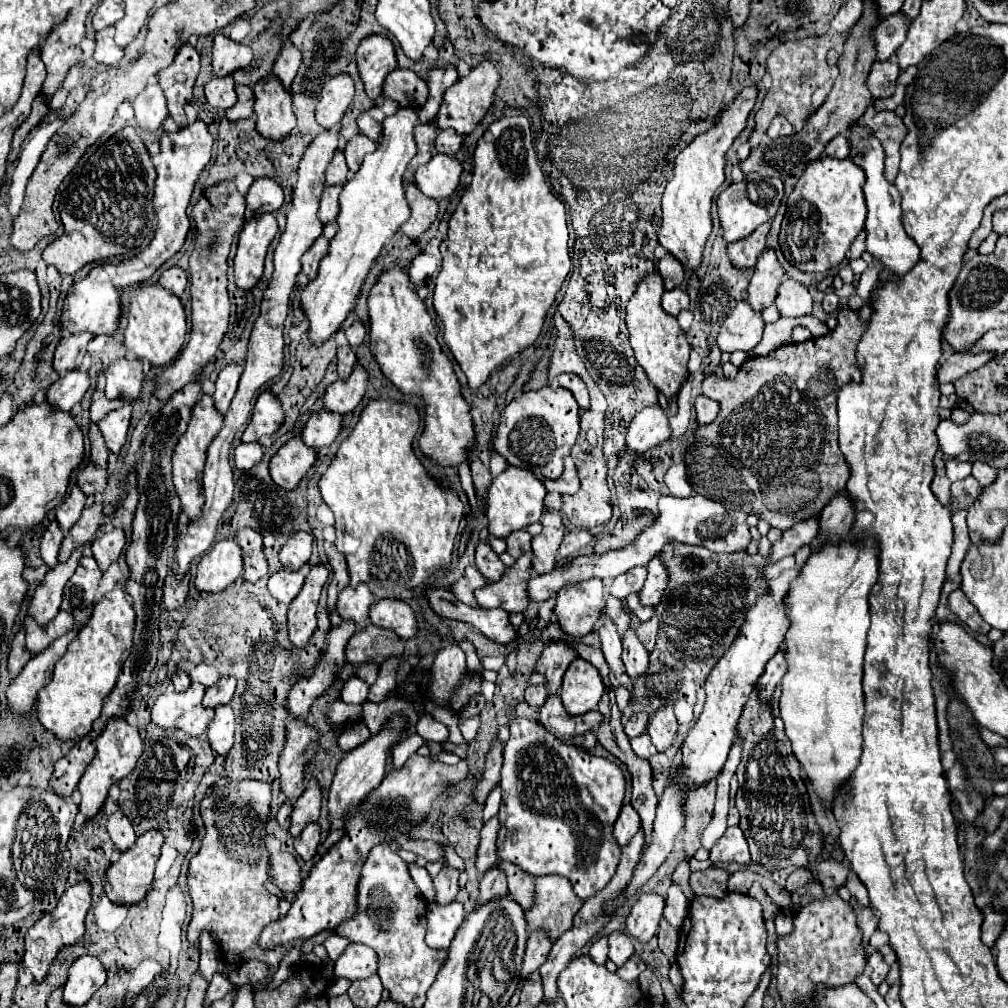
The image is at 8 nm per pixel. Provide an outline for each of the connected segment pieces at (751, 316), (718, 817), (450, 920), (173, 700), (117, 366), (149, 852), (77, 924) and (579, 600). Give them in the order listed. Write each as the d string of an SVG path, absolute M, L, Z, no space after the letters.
M740 301L734 311L726 317L716 337L720 351L752 351L762 339L764 321L760 313L754 313L746 301Z
M736 739L728 759L722 767L722 771L718 773L718 793L716 793L716 807L714 807L714 815L710 825L702 831L702 847L704 849L712 849L712 845L724 835L726 831L726 817L728 817L728 801L730 801L730 779L736 773L736 767L740 764L742 757L742 741Z
M458 901L444 907L432 903L428 907L426 919L428 919L426 945L432 949L448 949L464 921L464 907Z
M192 681L182 693L162 693L152 707L152 721L164 729L182 729L194 737L204 735L210 717L214 715L212 709L202 705L204 691L204 685Z
M124 357L114 361L106 371L106 397L108 399L118 399L124 397L136 399L142 387L144 371L142 371L142 361L136 357Z
M150 829L144 835L140 835L136 839L136 843L130 849L126 849L116 863L108 865L104 891L110 897L110 901L122 903L122 905L134 905L134 903L138 903L138 901L144 899L144 895L148 891L148 885L154 879L154 865L156 865L156 861L160 857L162 843L164 843L162 831L160 829Z
M78 883L78 885L72 885L66 889L66 893L58 901L58 907L52 913L46 913L34 927L30 927L30 931L26 933L26 951L24 951L22 965L32 971L36 983L44 981L44 977L48 975L48 969L54 963L60 949L76 945L82 939L84 917L86 917L88 909L90 909L90 885Z
M592 577L588 581L564 585L556 595L554 613L568 635L580 637L592 631L604 605L604 583Z

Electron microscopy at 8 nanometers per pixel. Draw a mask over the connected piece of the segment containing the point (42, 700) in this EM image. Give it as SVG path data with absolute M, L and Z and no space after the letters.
M118 583L110 593L96 603L92 617L78 637L68 645L68 651L54 667L52 681L38 691L36 713L46 731L54 733L60 741L78 739L90 733L94 719L98 719L102 701L114 689L114 681L130 655L134 633L134 609L130 597L124 593L124 585Z

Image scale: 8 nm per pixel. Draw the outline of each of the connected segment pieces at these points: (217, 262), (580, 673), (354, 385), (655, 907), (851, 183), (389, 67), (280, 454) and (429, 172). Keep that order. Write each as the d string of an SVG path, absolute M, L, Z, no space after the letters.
M222 181L222 183L214 185L212 189L204 191L200 201L192 209L192 217L196 221L196 247L190 255L192 327L190 327L188 343L184 345L180 357L154 379L152 397L160 403L166 403L184 385L198 379L202 369L214 357L214 353L228 329L230 299L228 299L228 291L226 291L226 287L228 287L226 267L228 267L228 253L230 253L232 237L244 225L244 197L236 191L236 185L232 181Z
M576 659L564 673L562 679L562 703L570 715L582 715L596 709L604 693L604 683L598 669L584 661Z
M356 367L348 379L338 379L326 387L326 393L322 397L324 409L346 415L354 411L354 407L362 401L362 395L368 385L368 373L364 367Z
M642 893L638 897L626 921L626 929L634 939L646 943L656 935L664 911L664 901L666 899L656 893Z
M820 157L812 161L794 191L786 201L786 215L778 235L784 257L802 273L822 273L838 267L856 239L864 229L866 203L862 197L862 169L850 159L838 161L836 157Z
M384 35L364 37L356 51L356 63L358 63L360 79L364 81L366 95L370 99L376 99L382 95L382 83L386 75L398 67L394 45Z
M294 437L286 441L270 459L270 477L282 489L294 489L314 461L316 451L304 445L300 437Z
M436 153L426 165L416 169L416 185L418 189L432 197L432 199L444 199L454 193L458 187L462 173L462 165L456 157Z

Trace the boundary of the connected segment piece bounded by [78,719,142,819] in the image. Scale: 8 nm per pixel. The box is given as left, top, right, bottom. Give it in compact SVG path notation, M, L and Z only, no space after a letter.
M114 719L108 721L106 729L102 731L102 735L96 739L96 757L94 761L88 765L84 777L78 783L78 791L82 793L82 801L80 801L80 813L86 815L86 819L92 819L94 815L100 813L108 791L114 783L118 783L120 779L124 779L128 773L132 773L132 769L136 767L136 761L142 755L142 747L140 747L140 733L138 729L134 729L132 725L126 723L126 719Z

